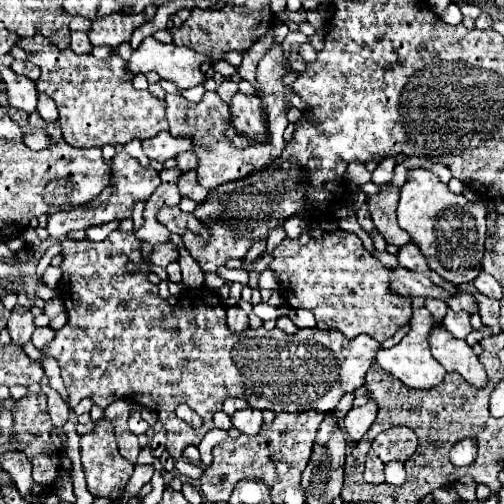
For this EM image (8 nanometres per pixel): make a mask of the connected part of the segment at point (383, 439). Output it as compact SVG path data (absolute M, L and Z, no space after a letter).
M392 427L380 433L366 455L364 467L364 481L382 483L384 481L384 467L390 461L408 461L418 447L416 433L408 427Z

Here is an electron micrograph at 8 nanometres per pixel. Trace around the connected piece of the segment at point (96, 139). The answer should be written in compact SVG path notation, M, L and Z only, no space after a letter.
M36 33L30 39L20 37L18 45L26 51L26 59L42 69L36 81L38 93L52 97L60 111L60 129L64 141L72 147L104 147L124 145L130 139L148 139L160 131L168 131L164 117L164 101L156 99L150 91L138 91L132 85L132 73L120 55L110 53L108 59L98 61L90 53L76 55L72 49L56 49L48 45L46 37Z

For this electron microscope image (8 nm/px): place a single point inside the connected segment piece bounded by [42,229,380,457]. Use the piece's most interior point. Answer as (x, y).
(122, 339)

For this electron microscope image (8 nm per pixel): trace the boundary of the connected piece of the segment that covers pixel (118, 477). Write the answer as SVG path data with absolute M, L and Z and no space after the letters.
M102 417L96 421L94 431L90 431L88 435L84 435L80 439L80 453L82 453L82 471L86 475L86 483L88 483L88 491L94 497L106 497L112 501L118 501L124 493L126 481L130 479L130 461L120 457L118 453L118 443L116 443L116 435L114 435L114 425L108 417Z

